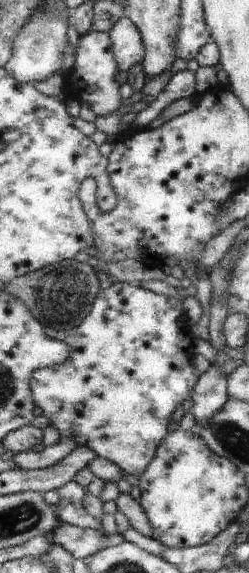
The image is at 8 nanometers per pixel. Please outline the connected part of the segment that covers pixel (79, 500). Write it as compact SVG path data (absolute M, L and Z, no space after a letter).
M69 481L64 487L58 489L61 501L55 506L57 515L61 522L72 524L84 529L95 529L95 531L103 531L103 523L89 515L85 508L85 496L88 489L83 489L77 481Z

